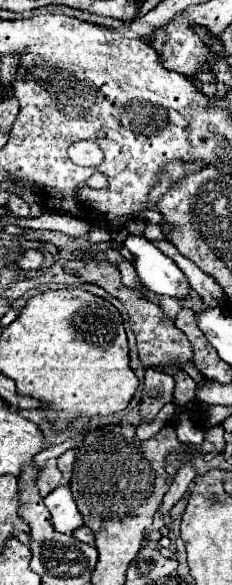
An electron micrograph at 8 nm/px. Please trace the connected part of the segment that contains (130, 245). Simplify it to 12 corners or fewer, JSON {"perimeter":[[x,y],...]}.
{"perimeter":[[128,236],[146,288],[180,302],[188,278],[144,236]]}

